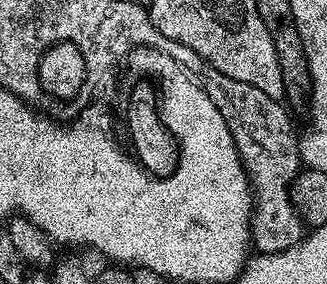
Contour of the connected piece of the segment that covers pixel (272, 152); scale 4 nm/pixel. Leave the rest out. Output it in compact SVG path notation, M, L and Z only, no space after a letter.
M183 44L174 45L173 55L175 61L207 89L209 98L213 98L217 110L223 112L225 122L233 134L237 154L247 171L247 180L251 183L251 238L254 247L266 254L284 252L297 246L305 235L305 225L291 200L291 183L301 171L299 136L297 128L295 132L291 125L292 113L283 112L284 105L280 101L257 90L255 86L249 86L249 82L237 82L237 78L229 78L229 74L221 74L221 70L206 64Z

